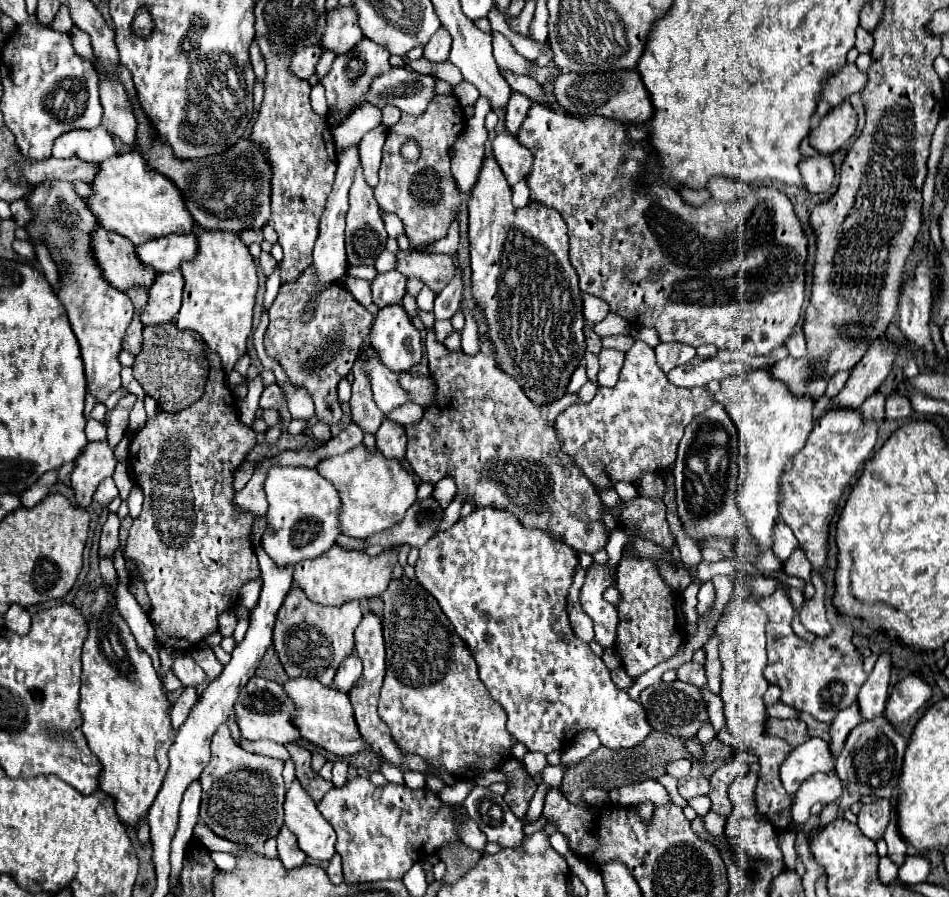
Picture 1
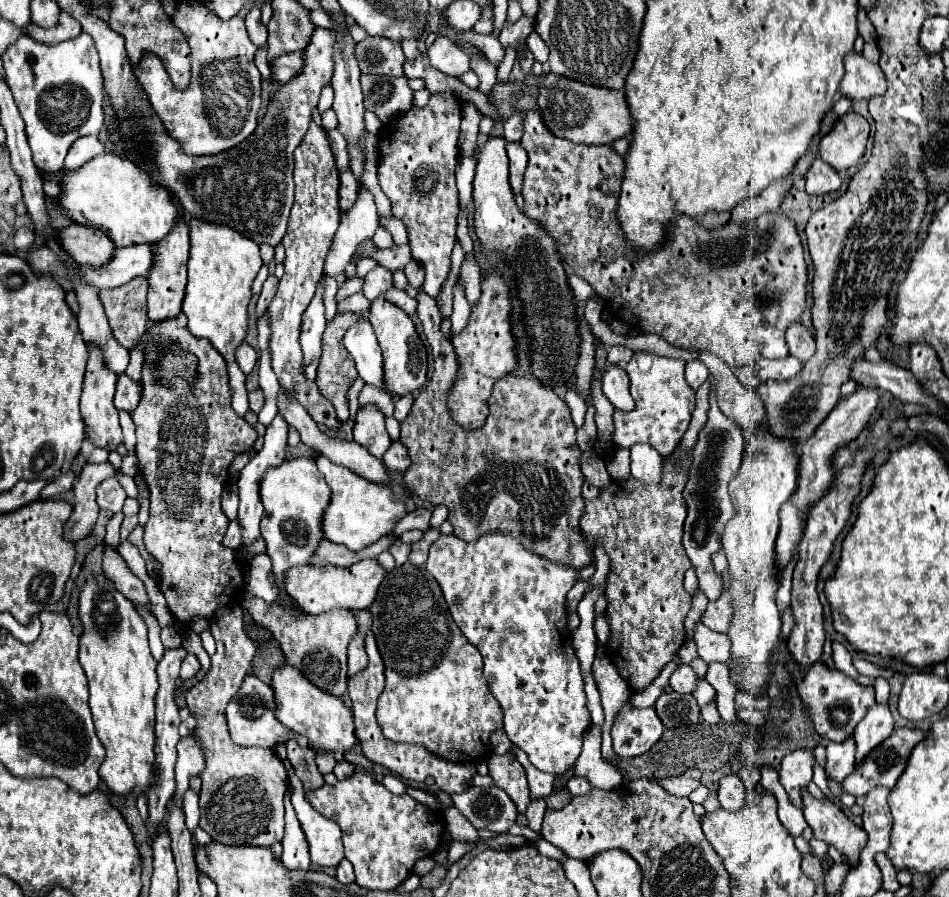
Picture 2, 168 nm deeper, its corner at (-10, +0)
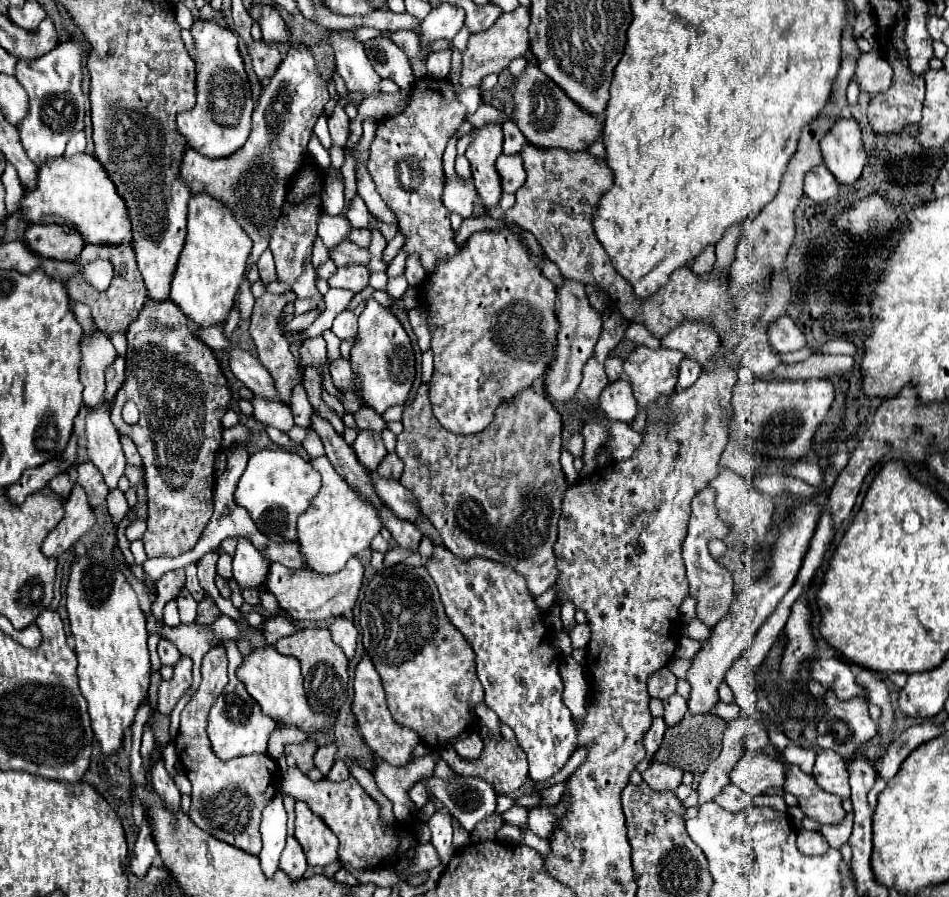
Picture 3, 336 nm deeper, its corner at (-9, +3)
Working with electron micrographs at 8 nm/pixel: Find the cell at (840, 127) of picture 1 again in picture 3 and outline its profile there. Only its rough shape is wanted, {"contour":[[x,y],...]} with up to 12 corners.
{"contour":[[838,119],[820,141],[840,185],[860,179],[866,151],[854,119]]}

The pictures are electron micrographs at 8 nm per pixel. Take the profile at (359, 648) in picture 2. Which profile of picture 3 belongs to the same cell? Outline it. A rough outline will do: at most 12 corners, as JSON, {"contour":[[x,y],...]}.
{"contour":[[338,617],[330,629],[332,641],[352,659],[358,631]]}

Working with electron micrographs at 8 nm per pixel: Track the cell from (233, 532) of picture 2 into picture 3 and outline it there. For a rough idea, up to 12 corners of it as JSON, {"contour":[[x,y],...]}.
{"contour":[[212,553],[196,563],[200,585],[214,585],[216,559]]}

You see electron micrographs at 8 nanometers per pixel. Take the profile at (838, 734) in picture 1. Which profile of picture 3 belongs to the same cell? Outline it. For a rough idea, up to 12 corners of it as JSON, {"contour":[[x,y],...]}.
{"contour":[[828,749],[812,775],[824,791],[850,797],[846,761]]}

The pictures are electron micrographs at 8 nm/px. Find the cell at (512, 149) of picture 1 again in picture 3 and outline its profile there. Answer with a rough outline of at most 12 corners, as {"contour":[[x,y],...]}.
{"contour":[[500,155],[496,169],[504,193],[526,181],[520,155]]}

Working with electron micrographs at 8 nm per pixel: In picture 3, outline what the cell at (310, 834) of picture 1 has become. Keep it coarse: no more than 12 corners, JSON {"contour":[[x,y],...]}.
{"contour":[[296,803],[296,841],[308,865],[338,861],[338,839]]}

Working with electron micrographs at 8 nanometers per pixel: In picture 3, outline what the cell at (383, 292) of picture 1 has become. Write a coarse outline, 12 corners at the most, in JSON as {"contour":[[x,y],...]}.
{"contour":[[364,265],[338,267],[328,285],[358,293],[368,285]]}

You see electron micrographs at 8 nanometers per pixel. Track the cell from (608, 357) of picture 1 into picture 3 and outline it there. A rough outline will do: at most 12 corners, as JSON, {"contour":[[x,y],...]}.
{"contour":[[630,383],[606,385],[600,411],[612,421],[632,423],[638,413]]}

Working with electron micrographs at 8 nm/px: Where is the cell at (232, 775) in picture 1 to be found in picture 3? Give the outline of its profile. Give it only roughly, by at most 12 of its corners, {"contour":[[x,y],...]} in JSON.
{"contour":[[224,649],[202,661],[182,711],[178,761],[190,819],[258,855],[262,809],[278,791],[270,757],[218,761],[206,713],[228,681]]}

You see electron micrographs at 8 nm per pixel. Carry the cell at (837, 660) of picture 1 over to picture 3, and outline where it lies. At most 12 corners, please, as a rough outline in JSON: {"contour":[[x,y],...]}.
{"contour":[[826,693],[820,749],[850,759],[874,739],[866,701]]}

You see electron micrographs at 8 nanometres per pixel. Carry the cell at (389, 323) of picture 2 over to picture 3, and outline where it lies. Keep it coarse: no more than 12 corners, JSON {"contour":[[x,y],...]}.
{"contour":[[374,299],[358,319],[344,413],[406,403],[416,377],[400,321]]}

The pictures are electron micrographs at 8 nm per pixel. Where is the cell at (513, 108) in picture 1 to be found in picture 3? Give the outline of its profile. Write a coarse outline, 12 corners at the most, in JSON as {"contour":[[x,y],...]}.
{"contour":[[506,121],[504,153],[516,155],[522,151],[526,139],[514,121]]}

